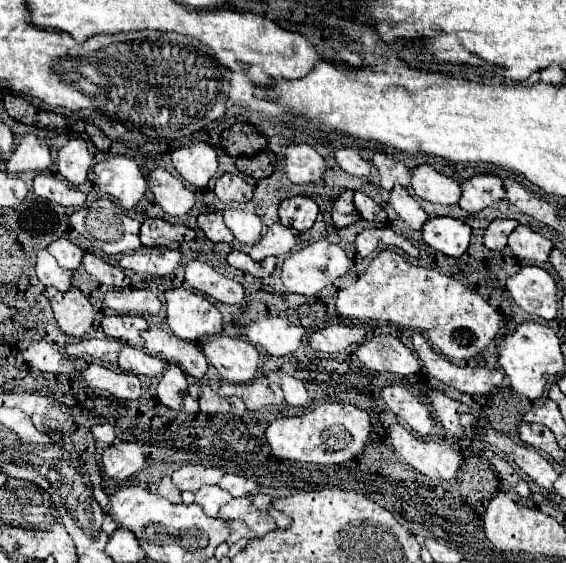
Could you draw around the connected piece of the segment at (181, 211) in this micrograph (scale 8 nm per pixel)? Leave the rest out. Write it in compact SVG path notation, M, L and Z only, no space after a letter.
M155 169L149 175L149 187L155 195L155 201L167 215L183 217L195 205L195 193L165 169Z

